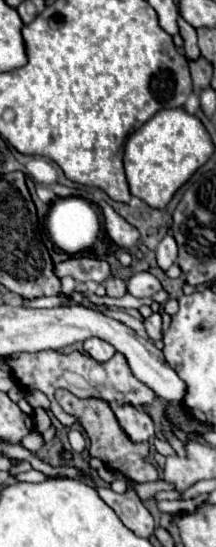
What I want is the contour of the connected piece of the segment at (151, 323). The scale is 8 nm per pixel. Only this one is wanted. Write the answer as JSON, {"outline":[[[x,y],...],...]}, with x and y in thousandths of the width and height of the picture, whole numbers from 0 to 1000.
{"outline":[[[713,572],[685,583],[667,583],[667,594],[676,594],[685,616],[704,623],[741,623],[750,620],[750,583],[741,583],[741,572]]]}

